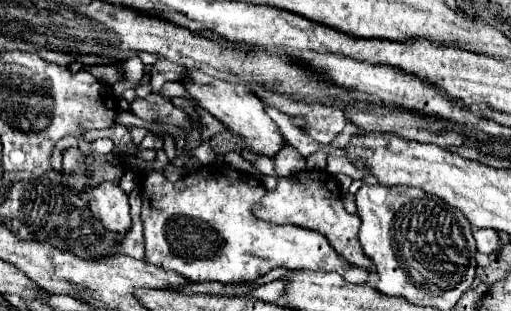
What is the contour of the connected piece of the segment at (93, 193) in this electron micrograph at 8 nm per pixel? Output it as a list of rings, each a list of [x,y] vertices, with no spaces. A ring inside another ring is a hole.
[[[104,181],[96,189],[86,189],[92,215],[106,227],[106,231],[126,233],[130,229],[128,195],[114,183]]]

